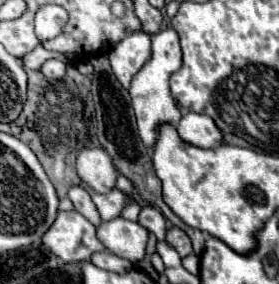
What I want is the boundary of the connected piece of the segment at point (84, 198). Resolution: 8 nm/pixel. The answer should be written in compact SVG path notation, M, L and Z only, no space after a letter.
M71 187L69 189L69 199L73 201L75 211L79 211L83 217L87 217L93 225L99 225L99 221L103 221L99 217L99 211L95 209L95 203L91 201L91 195L83 189L83 187Z

